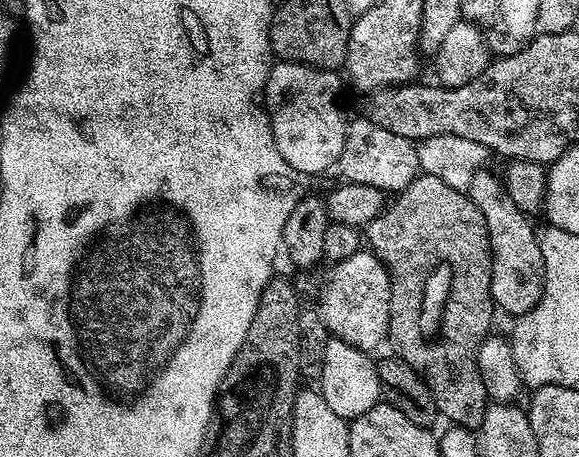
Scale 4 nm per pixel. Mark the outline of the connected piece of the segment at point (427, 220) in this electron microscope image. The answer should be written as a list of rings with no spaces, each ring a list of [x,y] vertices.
[[[419,174],[404,191],[397,193],[393,197],[392,203],[383,208],[379,216],[372,218],[372,222],[365,225],[364,240],[368,245],[369,251],[377,255],[390,272],[391,310],[388,340],[390,344],[394,343],[395,349],[393,348],[393,351],[399,360],[408,362],[408,366],[412,366],[412,370],[416,370],[424,378],[428,390],[432,390],[432,398],[436,402],[439,413],[444,416],[447,415],[450,418],[448,420],[451,425],[458,425],[471,430],[481,429],[488,407],[488,397],[484,378],[481,377],[481,368],[477,364],[477,352],[487,336],[491,335],[492,328],[490,328],[490,323],[494,320],[494,312],[496,313],[496,305],[490,292],[491,255],[488,227],[485,226],[484,214],[473,204],[463,189],[448,186],[448,182],[440,182],[440,178]]]

